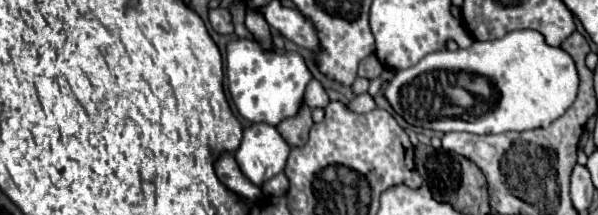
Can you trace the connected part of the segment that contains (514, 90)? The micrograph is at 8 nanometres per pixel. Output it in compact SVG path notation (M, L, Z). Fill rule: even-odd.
M532 29L508 33L494 41L474 41L468 49L434 51L422 57L414 67L396 71L384 85L384 97L390 107L410 125L434 131L468 131L476 135L526 131L548 127L566 113L578 93L578 73L572 57L546 45L540 33ZM458 75L478 75L490 81L492 95L472 99L472 105L460 105L452 99Z

